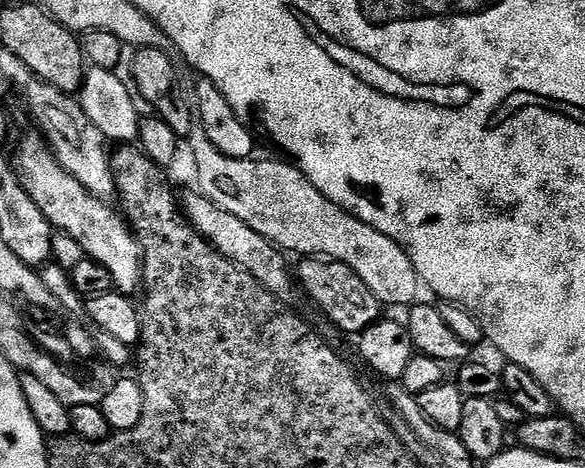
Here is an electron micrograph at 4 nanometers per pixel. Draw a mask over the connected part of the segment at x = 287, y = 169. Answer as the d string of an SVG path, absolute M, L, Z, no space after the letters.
M198 121L193 122L186 143L192 146L200 194L234 213L234 217L242 217L254 233L266 237L285 253L293 251L296 257L323 257L350 265L385 308L407 309L417 302L416 294L422 291L422 284L408 254L386 237L386 233L378 233L318 193L312 182L291 163L275 163L259 157L226 157L210 145L210 137L206 137L206 129Z

